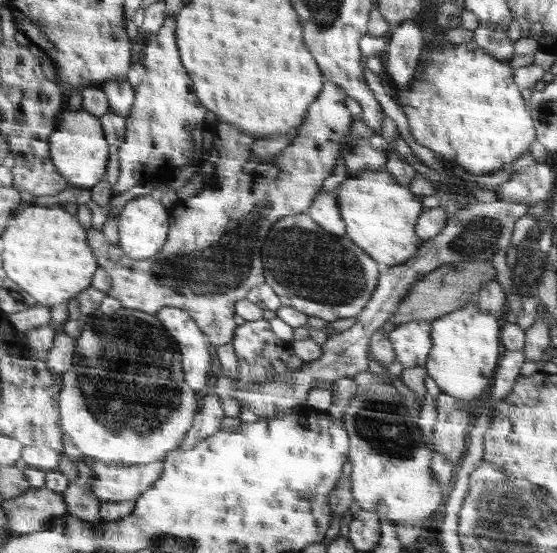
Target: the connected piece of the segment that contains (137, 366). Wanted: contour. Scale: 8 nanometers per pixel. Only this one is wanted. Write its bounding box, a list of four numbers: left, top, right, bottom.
[59,307,201,466]

